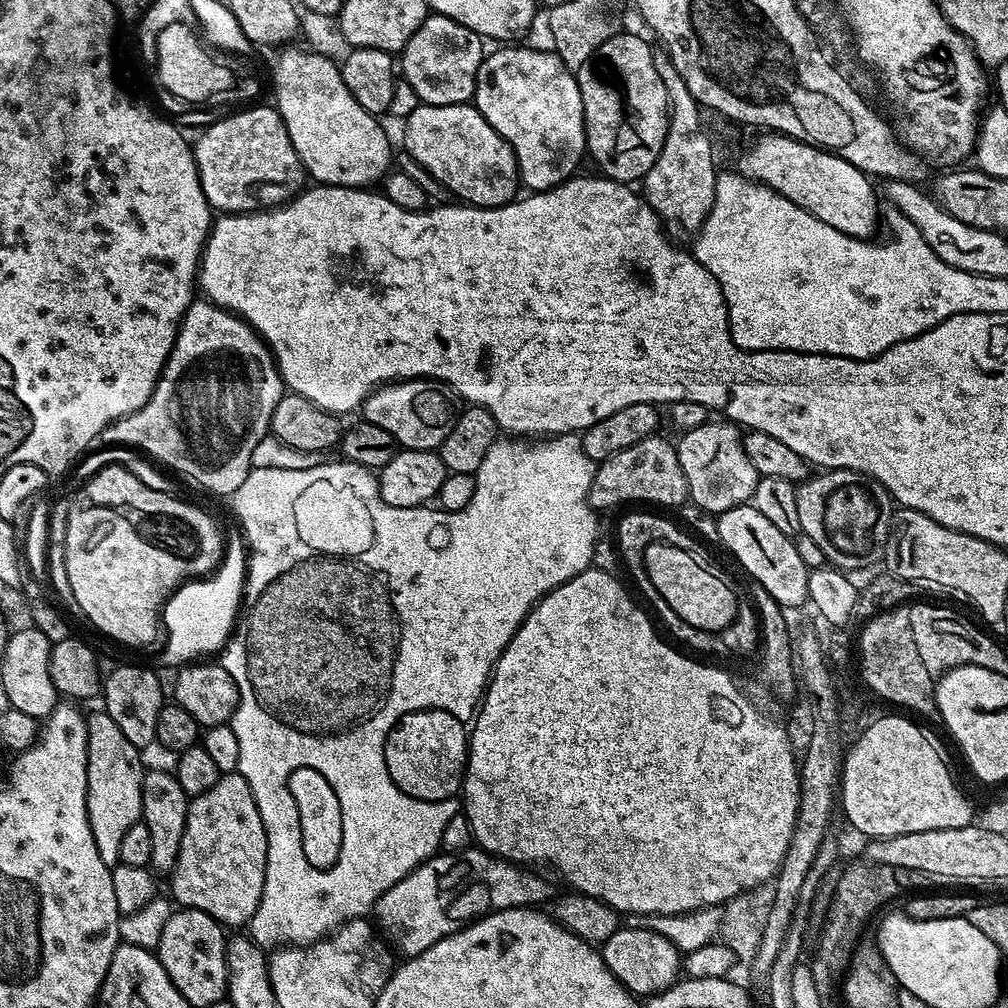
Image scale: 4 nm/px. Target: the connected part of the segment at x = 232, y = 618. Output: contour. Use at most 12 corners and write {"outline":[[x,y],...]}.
{"outline":[[226,532],[216,571],[164,606],[175,669],[223,649],[238,619],[246,541]]}

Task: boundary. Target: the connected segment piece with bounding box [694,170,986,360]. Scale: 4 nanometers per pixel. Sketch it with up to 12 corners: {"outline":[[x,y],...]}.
{"outline":[[717,171],[695,237],[734,346],[869,360],[980,276]]}

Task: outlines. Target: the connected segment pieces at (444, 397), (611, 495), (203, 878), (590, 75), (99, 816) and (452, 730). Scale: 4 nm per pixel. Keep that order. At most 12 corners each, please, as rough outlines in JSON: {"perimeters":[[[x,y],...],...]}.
{"perimeters":[[[402,380],[368,395],[363,419],[401,449],[436,450],[461,401],[441,380]],[[664,434],[599,461],[593,508],[686,500],[676,444]],[[239,771],[188,801],[171,899],[229,929],[262,898],[266,830]],[[617,31],[578,72],[587,155],[643,181],[666,138],[653,49]],[[103,710],[86,716],[86,810],[98,855],[120,863],[141,823],[146,764]],[[400,712],[380,740],[388,784],[416,804],[461,787],[465,721]]]}

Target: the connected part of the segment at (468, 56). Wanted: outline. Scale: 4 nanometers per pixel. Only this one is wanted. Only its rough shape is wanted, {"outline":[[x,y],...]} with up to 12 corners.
{"outline":[[430,14],[399,53],[421,104],[466,104],[486,55]]}

